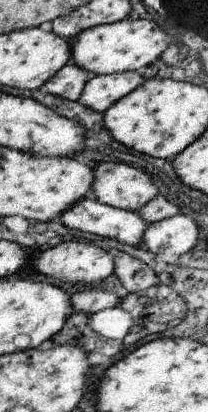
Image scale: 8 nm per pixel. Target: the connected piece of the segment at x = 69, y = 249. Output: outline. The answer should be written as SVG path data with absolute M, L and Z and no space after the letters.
M61 242L42 253L35 268L53 280L93 285L114 273L114 262L109 253L95 244Z

